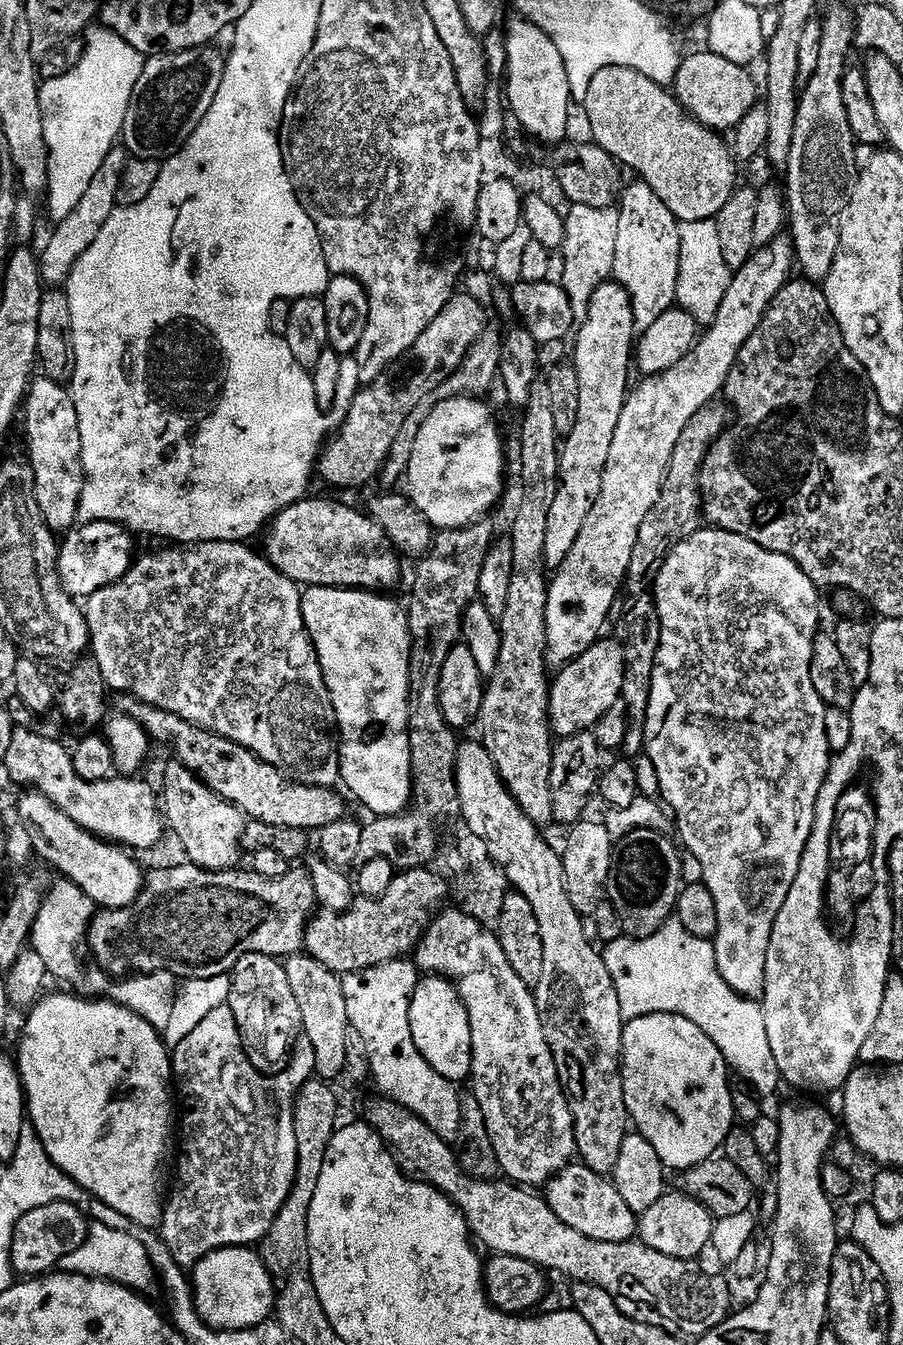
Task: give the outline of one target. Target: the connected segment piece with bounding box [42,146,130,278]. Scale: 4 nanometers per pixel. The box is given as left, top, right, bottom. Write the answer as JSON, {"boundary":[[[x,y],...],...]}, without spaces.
{"boundary":[[[123,146],[112,148],[110,154],[106,154],[106,162],[100,167],[98,174],[94,174],[94,182],[90,182],[90,190],[86,190],[82,202],[78,202],[72,213],[55,225],[57,228],[48,240],[48,249],[42,252],[43,272],[47,277],[70,277],[82,254],[90,250],[102,226],[106,226],[110,214],[118,207],[122,178],[126,174],[129,159],[130,153]]]}

